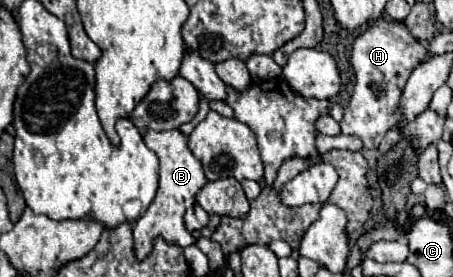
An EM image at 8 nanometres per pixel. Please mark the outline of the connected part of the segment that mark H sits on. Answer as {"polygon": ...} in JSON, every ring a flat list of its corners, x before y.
{"polygon":[[383,18,375,20,369,24,369,28,355,38,353,42,353,50,351,50,351,66,355,70,355,90,351,96,349,106,345,108,345,116,341,126,343,134,355,134,363,140,365,148,379,148,383,136,397,126,397,122,401,120,399,116,399,102,401,102,401,92,405,82,409,80,411,72,417,68,417,64,427,60,427,48,409,32,409,28,403,22,387,22]]}

